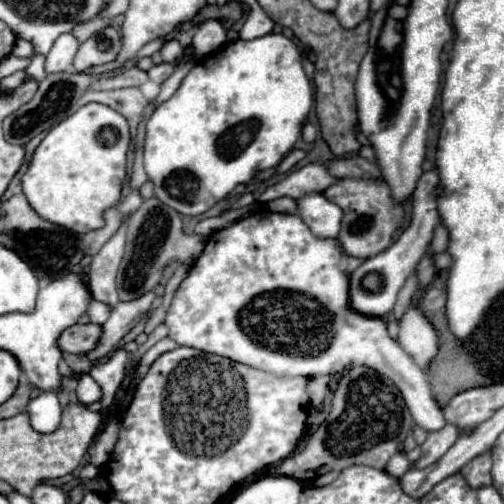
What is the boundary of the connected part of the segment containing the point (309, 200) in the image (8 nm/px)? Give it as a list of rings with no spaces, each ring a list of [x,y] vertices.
[[[322,192],[306,194],[296,200],[298,216],[320,238],[336,238],[342,222],[342,208],[326,200]]]

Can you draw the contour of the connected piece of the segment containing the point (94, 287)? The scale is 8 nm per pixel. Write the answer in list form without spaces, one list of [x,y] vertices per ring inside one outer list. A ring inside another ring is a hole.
[[[126,224],[102,246],[102,250],[94,256],[90,264],[90,280],[88,288],[94,300],[106,302],[108,306],[116,306],[118,292],[116,292],[116,272],[124,258],[124,240],[126,240]]]

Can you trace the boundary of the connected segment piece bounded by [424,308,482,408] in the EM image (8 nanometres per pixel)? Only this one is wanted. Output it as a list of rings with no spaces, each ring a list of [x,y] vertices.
[[[440,308],[440,310],[426,310],[424,314],[434,324],[434,328],[438,330],[438,336],[440,336],[440,350],[438,350],[436,358],[432,360],[432,364],[430,364],[428,378],[430,378],[430,386],[432,386],[432,392],[434,392],[436,400],[438,400],[438,404],[444,408],[450,402],[450,398],[456,396],[458,392],[482,386],[482,376],[478,376],[478,366],[474,364],[474,360],[470,360],[470,352],[466,352],[464,344],[450,332],[446,310],[444,308]]]

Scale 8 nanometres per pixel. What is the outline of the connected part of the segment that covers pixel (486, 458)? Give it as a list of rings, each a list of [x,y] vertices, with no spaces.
[[[486,450],[482,456],[474,458],[470,464],[466,464],[460,474],[464,476],[464,480],[468,482],[470,488],[484,488],[484,486],[492,486],[490,480],[490,450]]]

